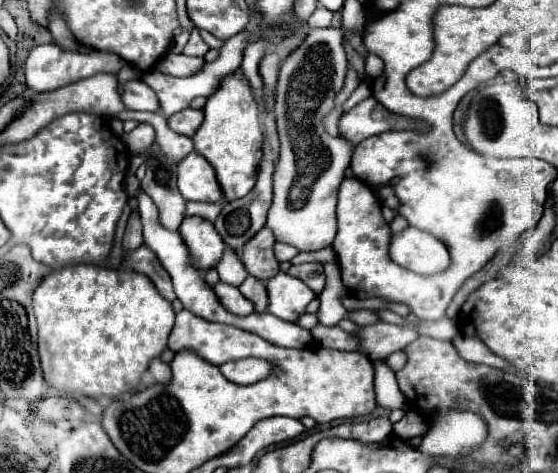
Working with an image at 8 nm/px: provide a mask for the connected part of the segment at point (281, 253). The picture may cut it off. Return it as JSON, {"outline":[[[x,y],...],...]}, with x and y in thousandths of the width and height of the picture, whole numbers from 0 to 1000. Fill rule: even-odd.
{"outline":[[[493,514],[493,543],[496,543],[496,552],[502,556],[522,552],[532,535],[536,535],[536,531],[532,531],[529,522],[514,518],[514,514]]]}

